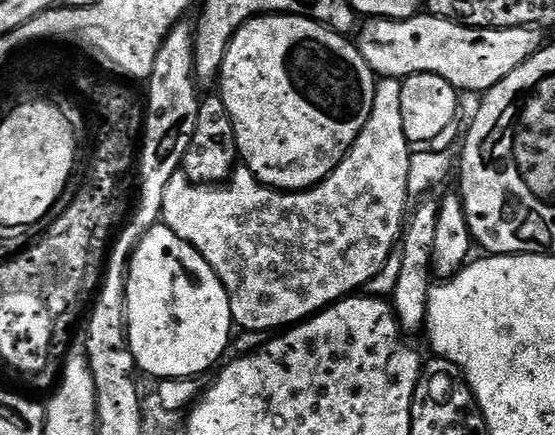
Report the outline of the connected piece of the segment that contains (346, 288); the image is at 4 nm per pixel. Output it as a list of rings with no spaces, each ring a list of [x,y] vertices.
[[[385,77],[377,80],[370,119],[356,137],[349,153],[338,162],[338,168],[327,179],[323,179],[321,183],[305,191],[279,191],[276,187],[268,187],[266,184],[261,183],[244,165],[235,166],[230,178],[221,185],[194,183],[181,170],[174,174],[172,181],[168,181],[168,189],[164,189],[161,222],[168,229],[172,229],[172,233],[176,233],[176,237],[188,241],[188,245],[192,245],[197,249],[200,257],[204,257],[204,261],[208,261],[208,265],[212,265],[216,277],[220,277],[220,281],[228,293],[232,317],[239,328],[243,327],[246,331],[270,331],[266,333],[274,333],[279,329],[289,329],[309,319],[310,316],[325,311],[330,304],[361,292],[366,284],[384,269],[390,255],[399,246],[400,236],[404,230],[404,220],[408,215],[406,201],[408,202],[409,196],[408,169],[412,145],[406,140],[406,134],[404,133],[404,117],[400,109],[401,92],[402,80],[387,79]]]

